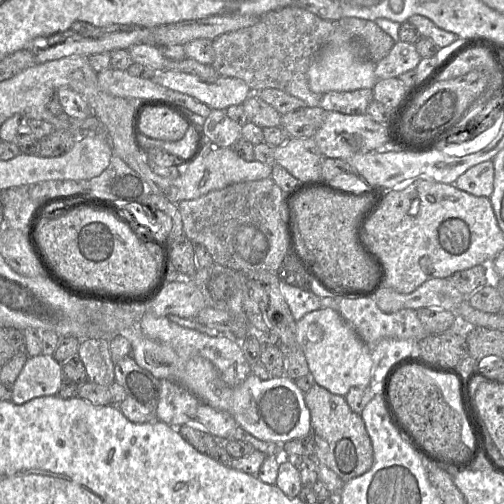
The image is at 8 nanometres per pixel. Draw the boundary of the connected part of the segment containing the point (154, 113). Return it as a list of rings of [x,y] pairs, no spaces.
[[[148,107],[140,118],[140,135],[166,142],[180,140],[188,127],[186,122],[175,112],[166,107]]]

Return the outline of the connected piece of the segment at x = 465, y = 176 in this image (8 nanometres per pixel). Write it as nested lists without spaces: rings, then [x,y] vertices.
[[[492,160],[472,166],[455,180],[454,185],[472,195],[489,198],[494,189],[494,165]]]

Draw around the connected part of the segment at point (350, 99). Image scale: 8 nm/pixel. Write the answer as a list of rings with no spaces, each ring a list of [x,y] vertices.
[[[372,89],[349,92],[329,91],[322,95],[319,106],[327,112],[335,111],[347,115],[361,115],[366,113],[372,101]]]

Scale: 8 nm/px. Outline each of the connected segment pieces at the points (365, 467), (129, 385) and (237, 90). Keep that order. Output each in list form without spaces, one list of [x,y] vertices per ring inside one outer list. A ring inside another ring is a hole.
[[[316,383],[305,393],[305,402],[310,410],[317,462],[326,465],[345,483],[367,473],[374,464],[374,450],[361,414],[351,410],[345,397],[333,394]]]
[[[126,356],[114,366],[115,382],[122,386],[131,398],[156,415],[160,397],[160,380],[149,371],[136,364],[131,356]]]
[[[162,69],[154,73],[153,79],[169,89],[193,96],[212,109],[226,110],[232,105],[242,105],[253,93],[245,81],[232,77],[206,81],[197,75]]]

